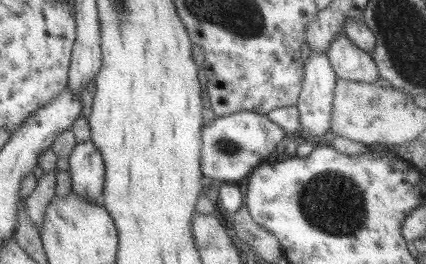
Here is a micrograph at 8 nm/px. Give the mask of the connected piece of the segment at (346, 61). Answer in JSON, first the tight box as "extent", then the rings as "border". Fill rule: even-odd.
{"extent":[327,32,379,84],"border":[[[344,32],[332,39],[327,57],[338,79],[370,84],[379,77],[371,54],[352,44]]]}

